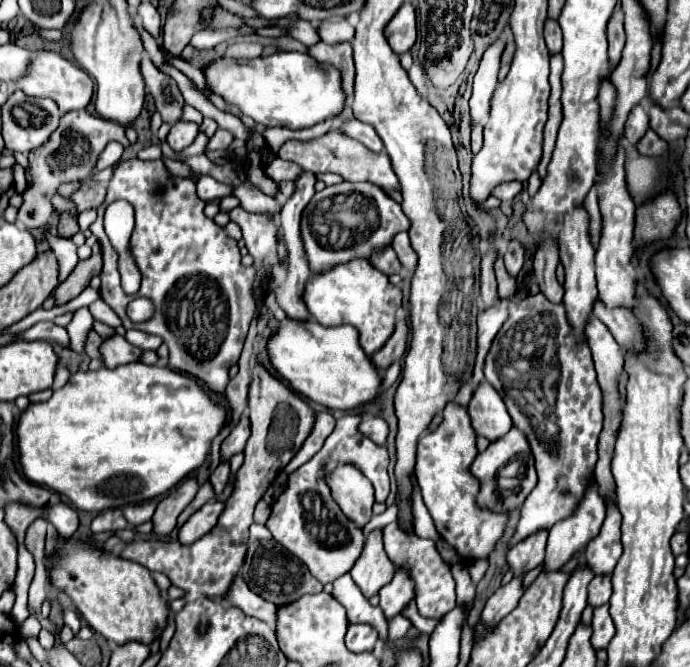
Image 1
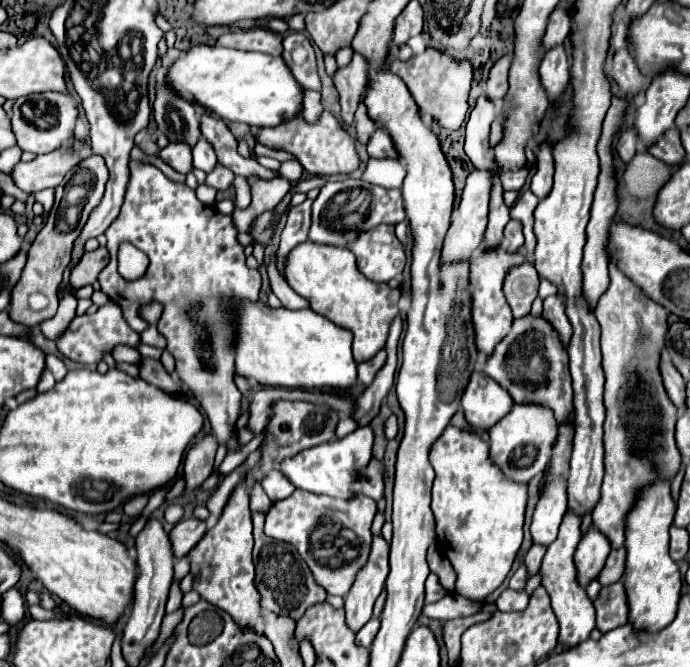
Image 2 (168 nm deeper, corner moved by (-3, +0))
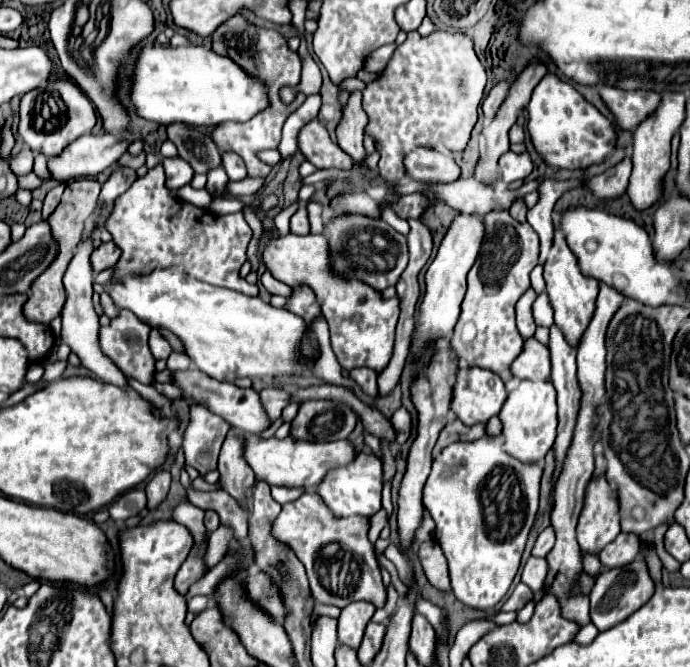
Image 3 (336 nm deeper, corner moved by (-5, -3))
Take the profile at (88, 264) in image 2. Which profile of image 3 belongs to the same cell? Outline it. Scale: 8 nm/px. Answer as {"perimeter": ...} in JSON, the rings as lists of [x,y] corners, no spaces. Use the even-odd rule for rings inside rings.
{"perimeter":[[[110,241],[110,243],[102,243],[98,249],[94,249],[92,257],[90,257],[90,263],[92,263],[92,271],[94,273],[100,273],[104,269],[110,269],[116,265],[120,257],[120,249]]]}

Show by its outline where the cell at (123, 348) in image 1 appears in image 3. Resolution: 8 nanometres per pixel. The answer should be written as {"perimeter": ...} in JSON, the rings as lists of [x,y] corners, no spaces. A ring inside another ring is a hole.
{"perimeter":[[[200,369],[174,371],[172,385],[176,385],[182,391],[182,397],[186,401],[190,401],[190,397],[198,397],[198,401],[206,401],[206,405],[210,405],[212,413],[218,413],[224,421],[228,421],[230,425],[234,425],[236,429],[240,429],[244,433],[260,433],[270,425],[266,413],[262,411],[258,393],[254,389],[240,389],[234,383],[214,381],[212,377],[206,377],[206,373],[202,373]]]}

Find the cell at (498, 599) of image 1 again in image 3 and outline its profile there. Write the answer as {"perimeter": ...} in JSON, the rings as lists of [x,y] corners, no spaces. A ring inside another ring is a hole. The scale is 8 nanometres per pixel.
{"perimeter":[[[546,527],[538,539],[536,539],[536,545],[532,549],[532,555],[534,557],[546,557],[546,553],[554,547],[554,529],[552,527]]]}

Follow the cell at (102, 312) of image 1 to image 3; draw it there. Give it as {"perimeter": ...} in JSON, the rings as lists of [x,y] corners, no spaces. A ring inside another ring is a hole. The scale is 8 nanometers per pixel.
{"perimeter":[[[122,309],[118,313],[118,317],[110,319],[110,323],[106,327],[100,327],[100,333],[98,333],[102,353],[106,353],[106,357],[110,357],[122,373],[126,373],[146,385],[152,383],[154,361],[156,361],[148,349],[148,333],[150,333],[150,327],[146,323],[138,321],[138,317],[134,317],[134,313],[130,313],[126,309]]]}

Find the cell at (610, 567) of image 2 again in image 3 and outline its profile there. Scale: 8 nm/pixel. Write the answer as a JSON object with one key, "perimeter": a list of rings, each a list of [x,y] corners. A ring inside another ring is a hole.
{"perimeter":[[[620,533],[610,545],[606,545],[606,549],[602,549],[598,557],[606,569],[616,569],[634,561],[638,551],[640,551],[640,539],[632,533],[630,535]]]}

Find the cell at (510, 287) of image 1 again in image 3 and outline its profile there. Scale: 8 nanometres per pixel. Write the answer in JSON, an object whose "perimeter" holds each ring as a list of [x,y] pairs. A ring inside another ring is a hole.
{"perimeter":[[[530,287],[518,299],[518,305],[516,305],[516,325],[518,325],[518,331],[520,331],[520,335],[524,339],[532,337],[534,329],[536,329],[536,323],[532,319],[532,303],[534,303],[534,299],[536,299],[536,291]]]}

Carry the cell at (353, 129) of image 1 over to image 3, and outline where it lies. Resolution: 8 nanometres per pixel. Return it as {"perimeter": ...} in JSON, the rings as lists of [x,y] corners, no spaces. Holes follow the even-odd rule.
{"perimeter":[[[418,147],[410,153],[404,153],[404,169],[410,179],[432,181],[432,183],[450,183],[460,175],[458,165],[448,153]]]}

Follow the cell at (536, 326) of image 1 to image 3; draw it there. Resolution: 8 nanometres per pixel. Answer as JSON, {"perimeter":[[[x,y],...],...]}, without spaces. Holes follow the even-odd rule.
{"perimeter":[[[530,337],[530,341],[524,339],[522,353],[514,359],[514,365],[510,365],[510,375],[516,379],[536,379],[536,381],[550,381],[550,351],[546,345]]]}

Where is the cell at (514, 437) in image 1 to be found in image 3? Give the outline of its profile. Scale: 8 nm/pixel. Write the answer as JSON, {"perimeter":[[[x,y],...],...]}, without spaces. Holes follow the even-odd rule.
{"perimeter":[[[520,381],[514,391],[510,391],[502,411],[502,439],[504,449],[514,459],[522,463],[538,463],[546,457],[546,453],[552,449],[556,439],[556,391],[552,383],[540,383],[540,381]]]}

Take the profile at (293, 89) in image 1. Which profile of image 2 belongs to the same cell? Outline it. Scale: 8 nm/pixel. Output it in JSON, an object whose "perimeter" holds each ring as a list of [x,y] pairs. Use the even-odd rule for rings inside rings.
{"perimeter":[[[192,46],[186,54],[182,54],[166,72],[166,86],[174,90],[180,98],[192,104],[200,104],[210,114],[228,120],[228,122],[244,122],[248,126],[276,126],[284,118],[292,118],[296,110],[302,106],[304,88],[296,82],[290,68],[286,66],[284,58],[272,58],[268,54],[260,52],[242,52],[234,48],[222,48],[222,46]]]}

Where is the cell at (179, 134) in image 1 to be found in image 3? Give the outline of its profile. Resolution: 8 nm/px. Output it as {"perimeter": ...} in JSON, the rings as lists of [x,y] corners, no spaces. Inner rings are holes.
{"perimeter":[[[166,157],[162,159],[162,165],[166,169],[166,185],[170,189],[180,189],[182,185],[192,181],[194,171],[186,161],[182,161],[182,157]]]}

